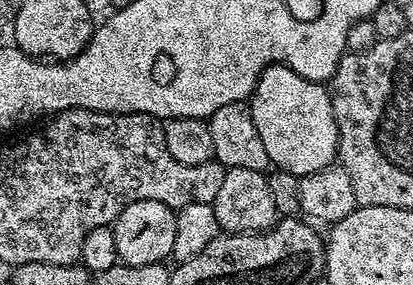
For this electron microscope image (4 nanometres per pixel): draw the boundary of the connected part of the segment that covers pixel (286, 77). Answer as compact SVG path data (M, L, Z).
M269 65L260 75L248 104L252 111L252 121L256 123L256 131L260 131L260 139L264 142L264 151L268 151L271 166L295 173L301 179L326 168L338 157L338 128L325 84L304 79L287 65Z

